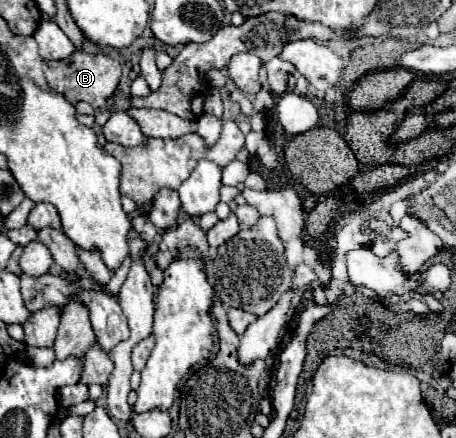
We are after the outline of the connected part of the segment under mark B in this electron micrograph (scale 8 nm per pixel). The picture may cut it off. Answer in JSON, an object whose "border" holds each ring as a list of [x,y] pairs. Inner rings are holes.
{"border":[[[76,50],[66,60],[44,62],[44,74],[46,74],[48,86],[52,90],[56,90],[58,94],[62,94],[70,104],[78,104],[84,100],[84,102],[92,104],[96,110],[104,110],[108,104],[108,98],[112,98],[112,94],[118,86],[122,70],[120,70],[120,64],[106,54],[88,54],[88,52]]]}

